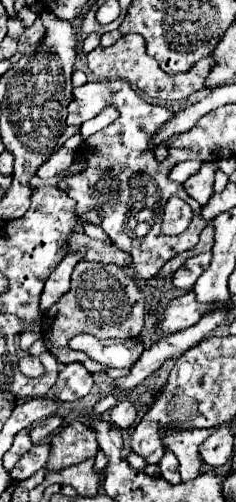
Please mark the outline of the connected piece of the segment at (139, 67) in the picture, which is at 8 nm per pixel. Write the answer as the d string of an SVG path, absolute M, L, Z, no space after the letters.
M124 35L114 45L106 47L106 49L96 47L94 51L88 53L88 67L96 77L128 81L128 83L136 85L142 93L156 97L156 99L164 99L164 101L180 101L180 99L186 99L190 93L204 89L206 77L208 77L212 65L214 65L214 55L206 55L206 59L200 59L198 63L194 63L194 67L190 71L166 75L162 69L158 69L158 63L146 53L144 39L140 35Z

